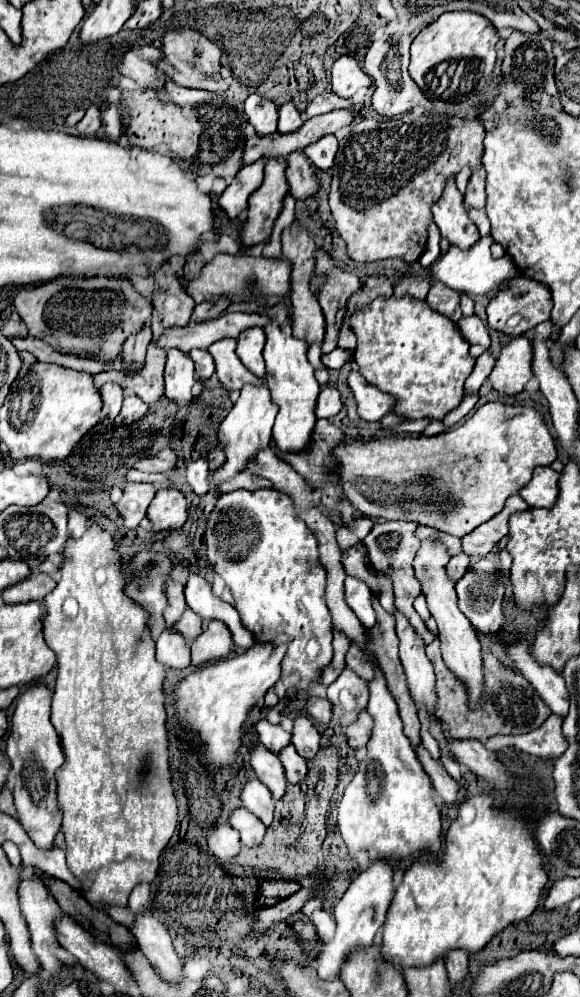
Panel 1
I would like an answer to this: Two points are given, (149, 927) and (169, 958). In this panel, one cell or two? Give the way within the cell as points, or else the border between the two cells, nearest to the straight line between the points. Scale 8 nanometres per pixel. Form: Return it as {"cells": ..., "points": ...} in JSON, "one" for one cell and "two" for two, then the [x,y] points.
{"cells":"one","points":[[157,942]]}

